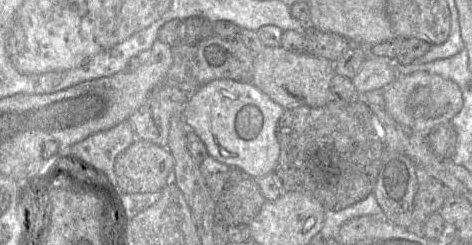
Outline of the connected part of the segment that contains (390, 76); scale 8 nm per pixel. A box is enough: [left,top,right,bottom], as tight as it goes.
[350,55,396,95]

